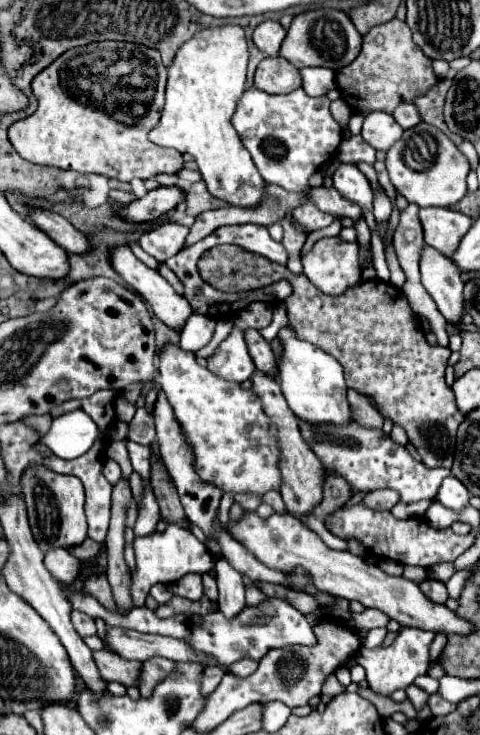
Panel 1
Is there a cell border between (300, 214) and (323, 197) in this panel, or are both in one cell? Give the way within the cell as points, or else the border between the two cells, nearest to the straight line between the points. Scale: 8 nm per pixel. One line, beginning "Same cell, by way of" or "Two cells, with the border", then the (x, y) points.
Two cells, with the border (308, 195), (310, 199), (312, 199), (312, 201), (323, 212), (326, 212), (327, 214), (332, 214), (335, 217)

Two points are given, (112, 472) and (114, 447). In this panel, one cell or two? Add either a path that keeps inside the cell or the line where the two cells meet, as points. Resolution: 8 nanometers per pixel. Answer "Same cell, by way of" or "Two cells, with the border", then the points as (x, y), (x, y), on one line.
Two cells, with the border (106, 457), (112, 458), (113, 460), (116, 460), (119, 463), (119, 466), (121, 466), (122, 470), (122, 477)

